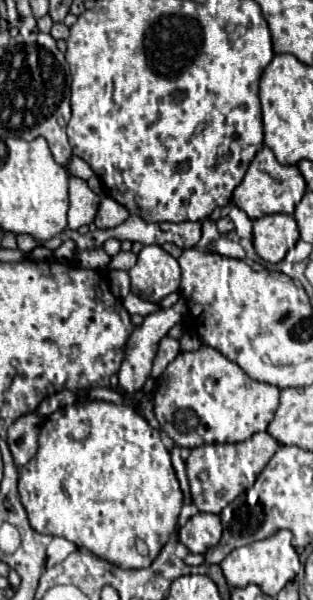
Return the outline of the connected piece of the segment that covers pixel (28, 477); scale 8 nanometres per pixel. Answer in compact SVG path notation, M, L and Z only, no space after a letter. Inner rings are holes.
M80 399L46 417L38 435L38 451L20 469L18 493L34 531L42 535L64 535L74 545L122 569L148 567L156 559L178 525L184 501L170 453L160 441L158 431L134 407L94 399ZM136 539L146 541L148 555L138 553Z

